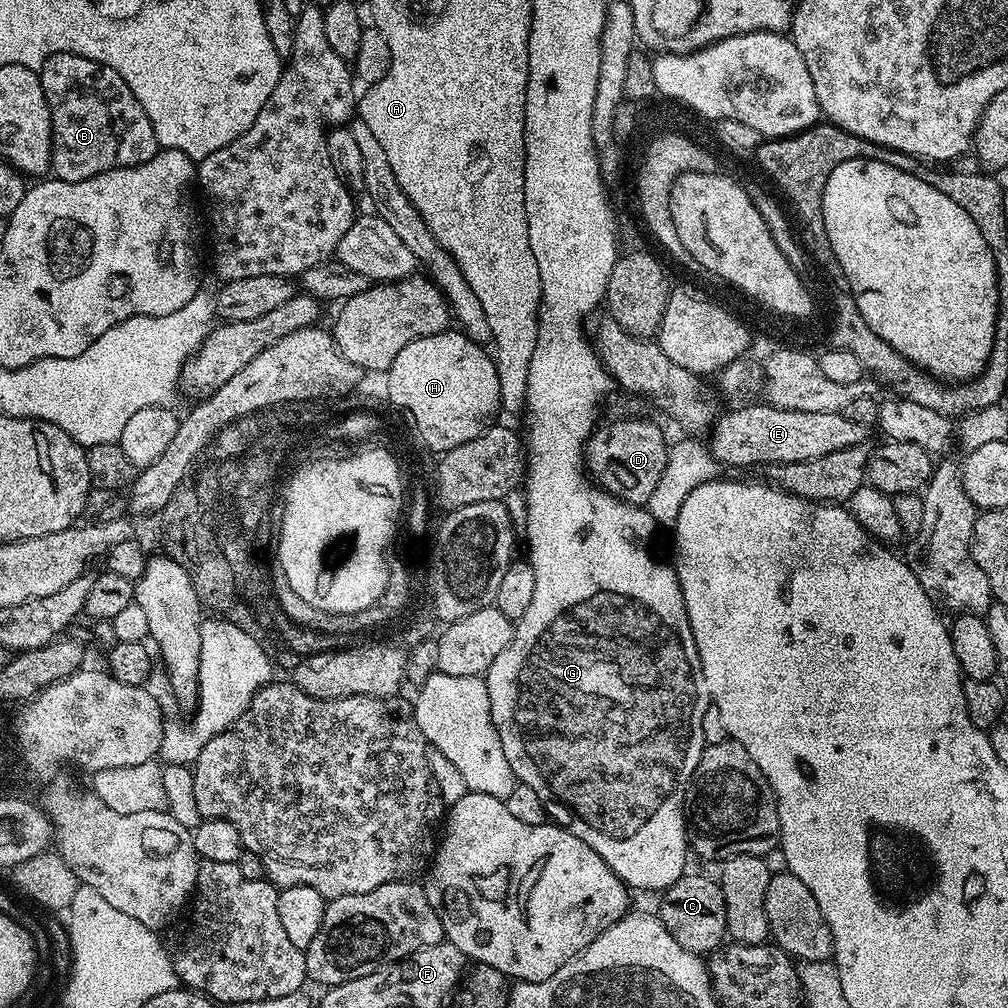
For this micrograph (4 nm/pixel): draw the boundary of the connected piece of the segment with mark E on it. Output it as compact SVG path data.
M767 402L748 404L733 412L717 415L710 429L710 449L720 466L733 464L736 468L748 468L751 464L789 464L806 462L834 454L834 450L846 450L850 446L868 444L869 425L846 418L843 412L818 414L815 410L786 410L773 408Z

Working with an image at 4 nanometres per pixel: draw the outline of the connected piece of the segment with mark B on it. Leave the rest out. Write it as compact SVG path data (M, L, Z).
M59 52L38 69L52 119L51 175L57 180L82 182L111 168L129 168L154 158L158 145L146 110L130 86L110 66Z

